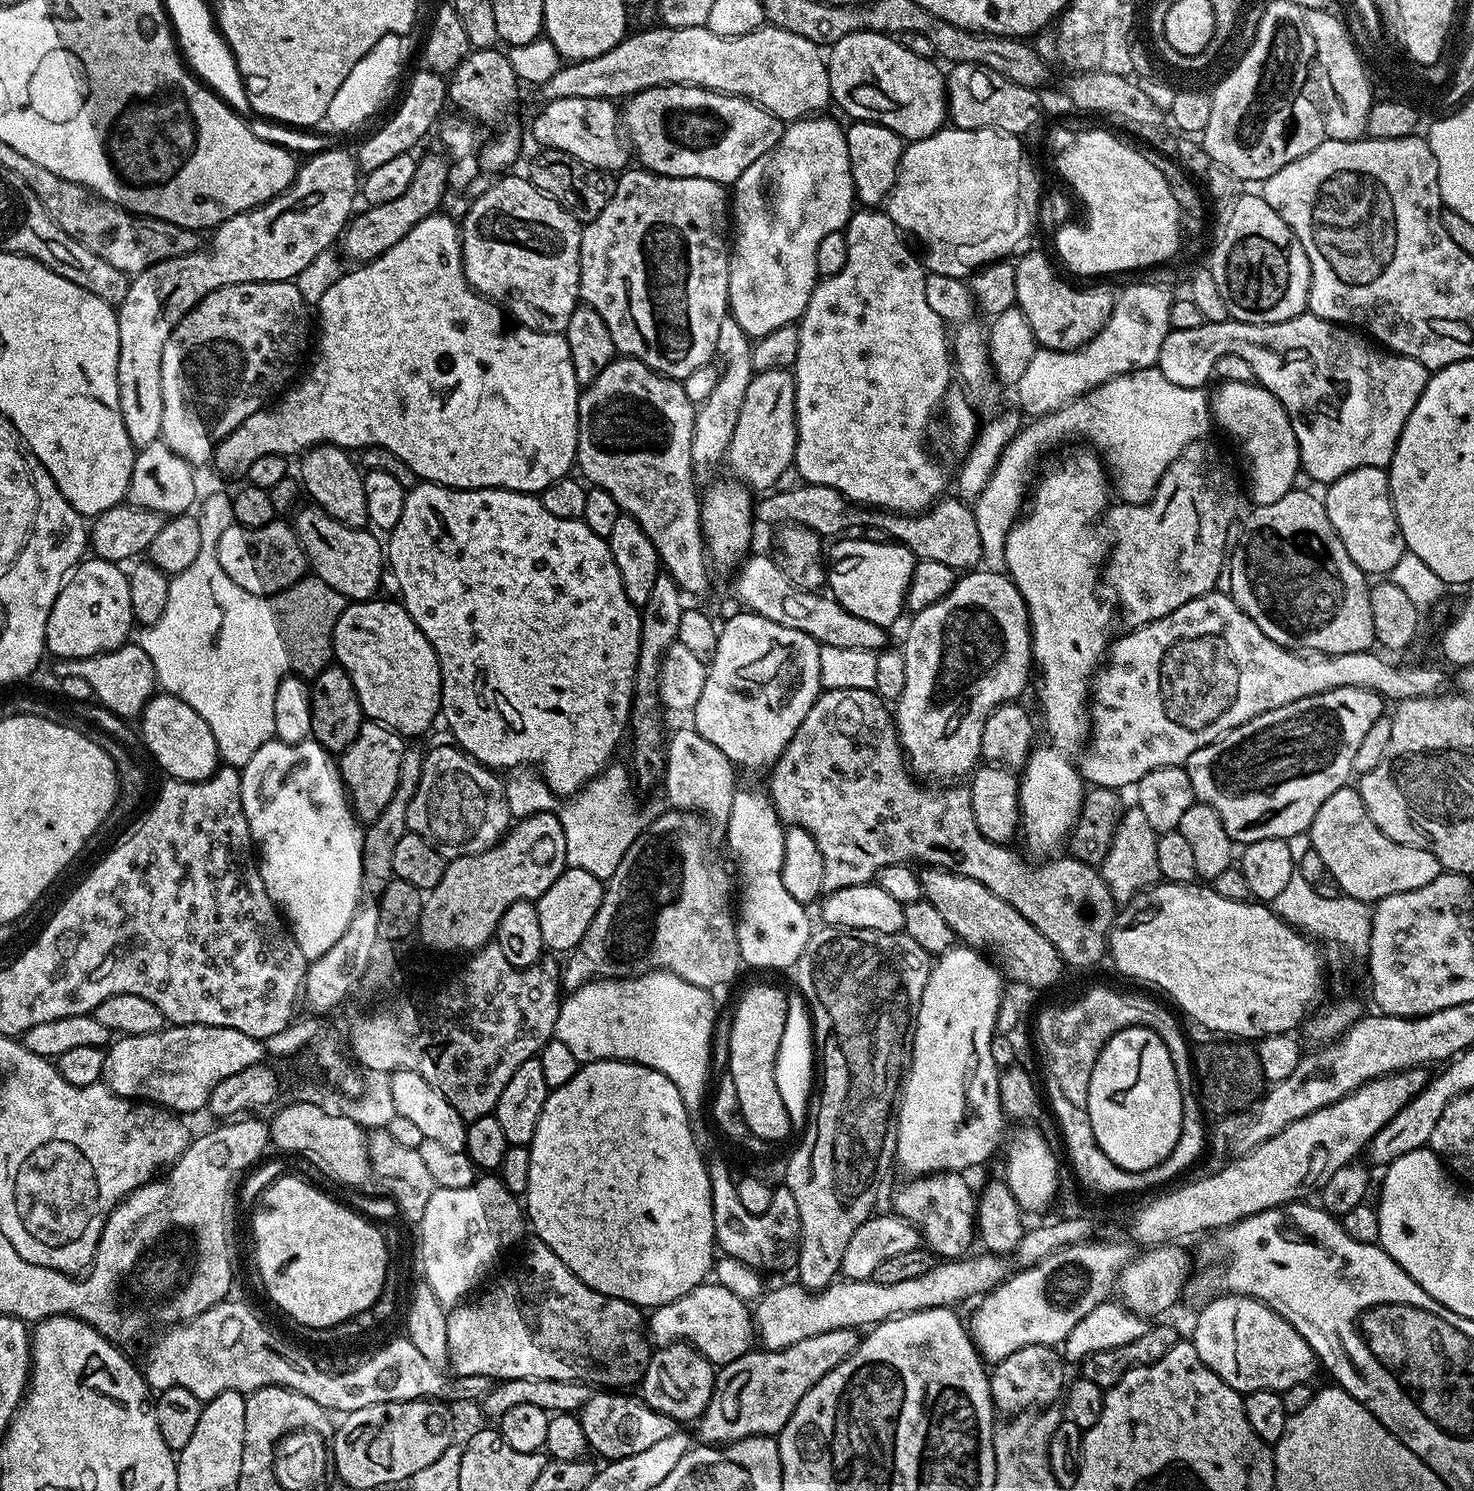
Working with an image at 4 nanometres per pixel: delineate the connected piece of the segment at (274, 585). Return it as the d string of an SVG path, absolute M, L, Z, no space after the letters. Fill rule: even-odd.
M273 518L261 528L247 528L235 523L230 530L222 530L218 538L216 549L222 570L226 570L226 574L230 574L230 578L242 586L242 590L250 590L250 594L275 596L305 579L309 571L308 560L296 537L295 527L280 520L283 519Z

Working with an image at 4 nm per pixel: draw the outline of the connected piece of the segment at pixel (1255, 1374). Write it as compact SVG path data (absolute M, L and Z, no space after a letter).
M1228 1296L1205 1304L1196 1316L1190 1343L1198 1350L1198 1358L1235 1392L1270 1390L1282 1394L1290 1386L1309 1383L1318 1372L1314 1350L1310 1350L1302 1334L1259 1300Z

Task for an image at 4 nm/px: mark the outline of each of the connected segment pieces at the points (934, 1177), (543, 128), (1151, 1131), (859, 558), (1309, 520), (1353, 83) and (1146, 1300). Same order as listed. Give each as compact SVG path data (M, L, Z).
M959 1171L933 1172L908 1181L901 1186L893 1198L895 1215L909 1220L920 1232L920 1239L927 1251L940 1258L960 1258L977 1239L977 1203L978 1196L968 1185L967 1175Z
M558 98L547 101L543 106L545 108L532 120L532 136L540 146L562 150L586 162L591 168L601 168L613 174L619 173L629 163L630 152L622 135L622 116L613 101L602 98Z
M1134 1026L1133 1028L1114 1033L1104 1043L1104 1049L1100 1051L1098 1058L1094 1062L1094 1070L1088 1076L1088 1117L1090 1118L1090 1126L1094 1126L1094 1138L1098 1142L1098 1146L1102 1146L1102 1154L1106 1154L1106 1158L1110 1158L1110 1162L1114 1162L1114 1166L1122 1166L1122 1170L1127 1172L1151 1173L1152 1168L1164 1161L1170 1154L1170 1150L1174 1150L1174 1146L1180 1137L1182 1118L1184 1117L1182 1106L1186 1095L1185 1089L1182 1090L1180 1088L1183 1088L1182 1081L1174 1070L1174 1062L1170 1058L1170 1050L1166 1050L1166 1042L1162 1042L1162 1038L1157 1032L1142 1026Z
M840 538L835 541L836 544L832 549L830 547L826 552L826 573L827 573L827 581L826 588L830 593L832 599L838 601L840 605L846 610L850 610L850 614L856 614L858 618L866 618L866 622L874 622L878 626L882 626L887 629L891 626L892 623L895 622L896 619L899 618L900 612L903 613L905 611L904 599L906 598L906 594L908 593L908 587L910 586L910 578L912 577L912 571L914 570L914 566L916 565L916 557L912 555L912 552L905 546L905 544L897 544L895 542L885 542L883 539L880 540L844 540L848 538Z
M1300 491L1287 492L1278 502L1251 509L1253 512L1240 532L1240 541L1237 544L1235 541L1226 564L1232 600L1270 642L1278 642L1283 648L1330 656L1369 651L1376 644L1374 614L1370 614L1369 577L1346 554L1342 538L1330 526L1323 499L1312 492Z
M1327 7L1308 8L1304 13L1306 30L1314 38L1314 84L1320 87L1324 134L1329 140L1359 140L1367 133L1368 115L1374 103L1372 82L1365 57L1352 39L1348 25Z
M1179 1243L1158 1244L1149 1247L1141 1254L1133 1255L1128 1265L1117 1275L1114 1281L1115 1291L1120 1291L1119 1303L1129 1312L1145 1318L1160 1318L1167 1308L1172 1308L1180 1300L1184 1287L1189 1287L1188 1256L1180 1249Z

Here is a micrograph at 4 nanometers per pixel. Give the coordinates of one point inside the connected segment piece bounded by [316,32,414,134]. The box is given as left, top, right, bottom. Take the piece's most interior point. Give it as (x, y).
(360, 97)

